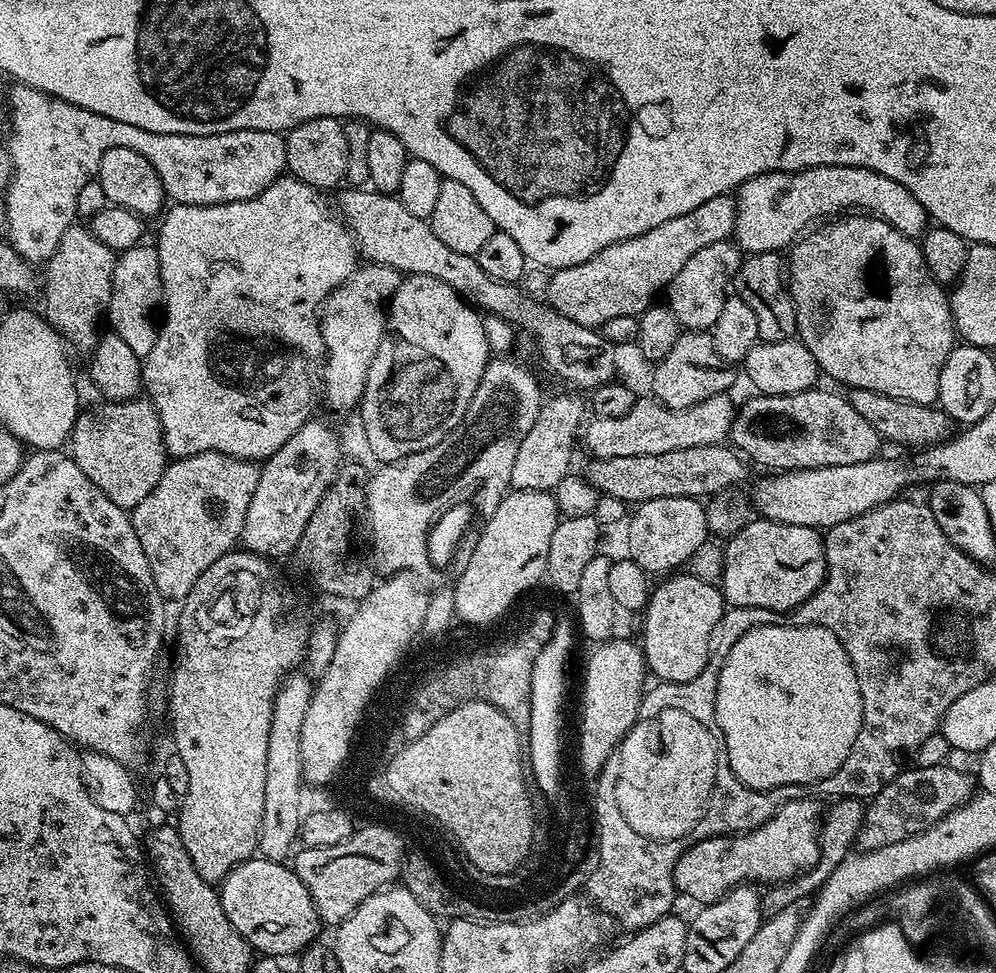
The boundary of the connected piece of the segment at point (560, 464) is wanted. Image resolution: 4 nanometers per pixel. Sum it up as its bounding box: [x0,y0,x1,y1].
[507,391,586,492]

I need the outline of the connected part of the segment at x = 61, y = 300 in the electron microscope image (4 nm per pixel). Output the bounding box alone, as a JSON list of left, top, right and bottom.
[42,223,117,354]

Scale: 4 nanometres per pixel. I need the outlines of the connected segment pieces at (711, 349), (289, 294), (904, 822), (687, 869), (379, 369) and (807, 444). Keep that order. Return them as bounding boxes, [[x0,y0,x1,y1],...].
[[651,331,733,410],[143,175,358,462],[858,764,974,852],[676,798,822,905],[358,274,490,461],[731,387,882,470]]

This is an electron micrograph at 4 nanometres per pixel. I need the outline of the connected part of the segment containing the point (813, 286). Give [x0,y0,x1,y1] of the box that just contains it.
[786,214,958,405]

